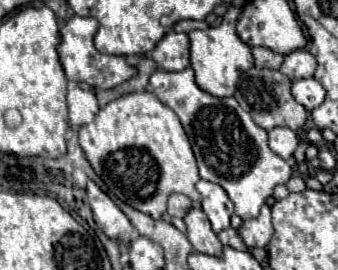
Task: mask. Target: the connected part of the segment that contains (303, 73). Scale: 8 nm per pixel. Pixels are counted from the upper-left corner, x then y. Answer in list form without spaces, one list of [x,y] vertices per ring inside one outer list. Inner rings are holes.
[[[295,49],[285,55],[285,61],[281,63],[279,71],[285,73],[289,79],[305,79],[311,77],[317,69],[315,57],[307,49]]]

